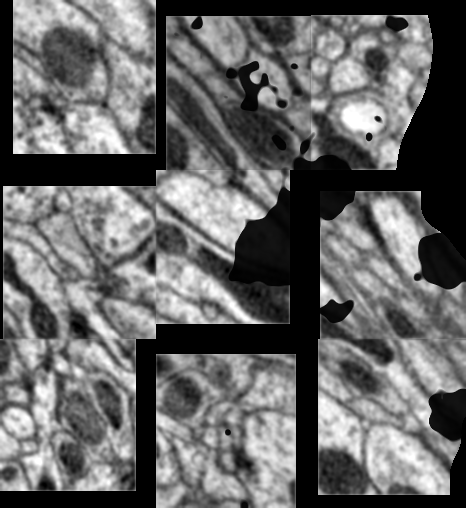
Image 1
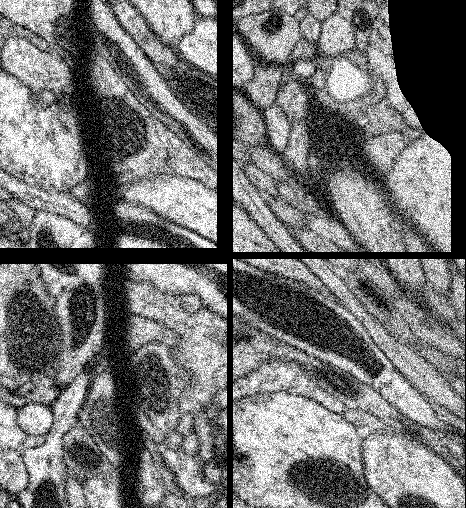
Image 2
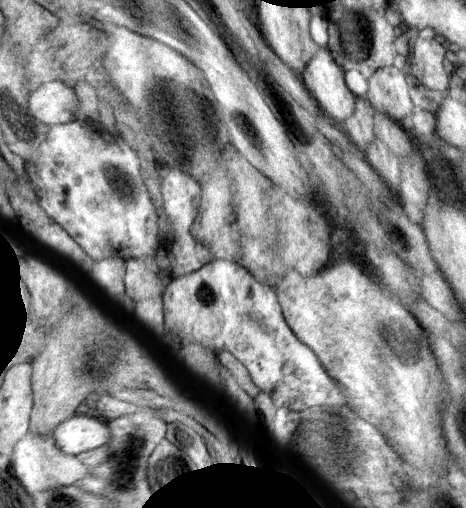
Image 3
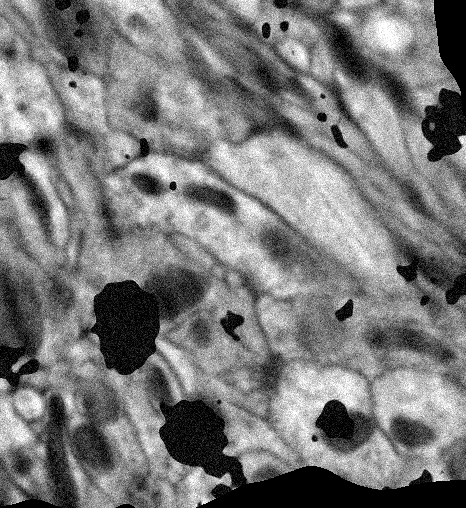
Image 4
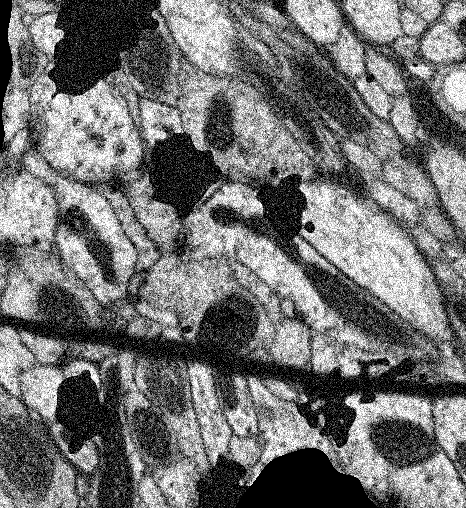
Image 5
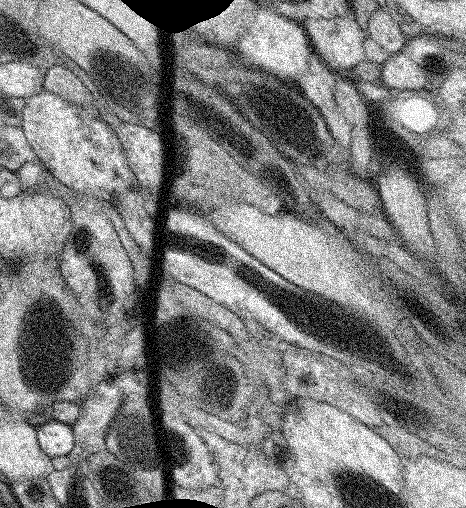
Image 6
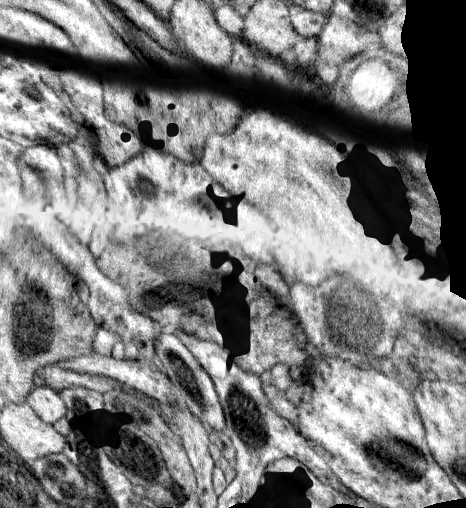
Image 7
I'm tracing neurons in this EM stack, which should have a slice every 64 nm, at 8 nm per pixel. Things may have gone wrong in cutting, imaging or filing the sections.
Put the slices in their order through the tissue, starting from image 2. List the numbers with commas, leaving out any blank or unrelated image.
2, 1, 6, 5, 4, 7, 3

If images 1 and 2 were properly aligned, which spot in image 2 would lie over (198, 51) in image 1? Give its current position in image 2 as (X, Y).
(145, 22)

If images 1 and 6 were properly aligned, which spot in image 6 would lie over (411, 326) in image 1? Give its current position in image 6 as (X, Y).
(420, 304)

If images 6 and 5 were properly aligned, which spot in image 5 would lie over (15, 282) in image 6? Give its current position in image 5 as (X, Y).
(12, 263)

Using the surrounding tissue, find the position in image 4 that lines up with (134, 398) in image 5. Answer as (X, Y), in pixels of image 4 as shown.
(73, 418)

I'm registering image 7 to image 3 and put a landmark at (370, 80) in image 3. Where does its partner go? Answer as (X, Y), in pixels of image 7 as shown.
(246, 15)

